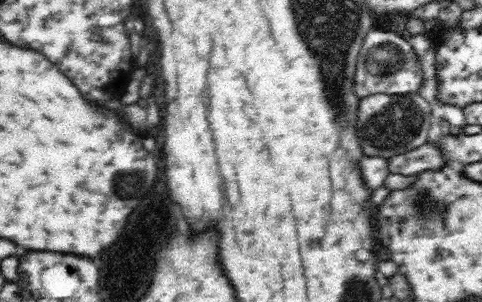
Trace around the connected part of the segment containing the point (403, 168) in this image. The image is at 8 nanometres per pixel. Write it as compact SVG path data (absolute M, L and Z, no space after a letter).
M433 139L414 150L389 158L388 164L391 173L404 176L412 176L427 170L437 171L446 165L452 165Z

